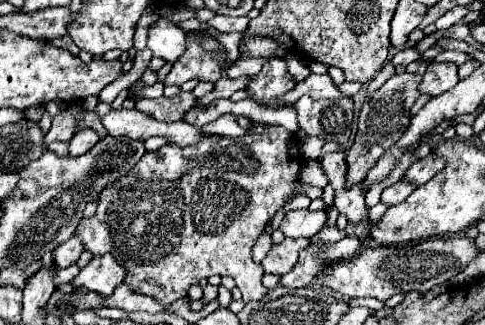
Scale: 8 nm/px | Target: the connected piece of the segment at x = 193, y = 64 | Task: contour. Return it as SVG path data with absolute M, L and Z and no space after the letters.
M193 34L187 36L187 50L179 58L179 62L173 64L171 72L165 78L165 84L169 86L181 86L187 80L203 80L203 82L217 82L221 78L223 66L213 60L209 52L205 52Z

